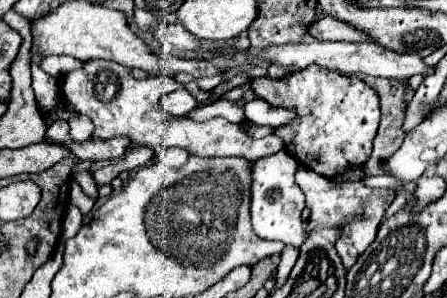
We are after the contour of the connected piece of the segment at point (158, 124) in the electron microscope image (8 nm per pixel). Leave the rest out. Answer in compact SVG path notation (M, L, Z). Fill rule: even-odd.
M96 59L96 61L86 61L82 69L76 69L76 71L70 71L62 83L62 93L66 95L66 99L76 107L78 113L82 115L88 115L96 129L94 129L94 135L96 137L102 137L102 139L112 139L112 137L128 137L134 145L146 145L146 147L152 147L152 145L174 145L174 147L186 147L190 149L200 149L200 145L206 145L206 133L202 133L202 123L194 123L190 119L182 119L182 117L172 117L164 111L164 107L160 105L160 99L162 95L166 93L172 93L176 89L184 89L186 85L176 81L174 77L170 75L160 75L160 77L148 77L148 79L134 79L130 75L130 69L114 63L114 61L102 61L102 59Z

